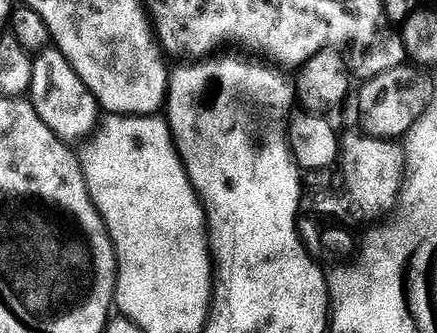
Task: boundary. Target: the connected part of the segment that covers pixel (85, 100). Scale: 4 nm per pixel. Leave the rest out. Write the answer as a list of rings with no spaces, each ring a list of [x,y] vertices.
[[[51,46],[46,52],[40,53],[34,60],[32,86],[28,93],[28,100],[34,105],[36,114],[40,114],[42,121],[58,135],[61,140],[75,142],[90,136],[98,124],[100,105],[98,99],[88,90],[88,86],[76,74],[76,70],[59,52],[57,47]]]

